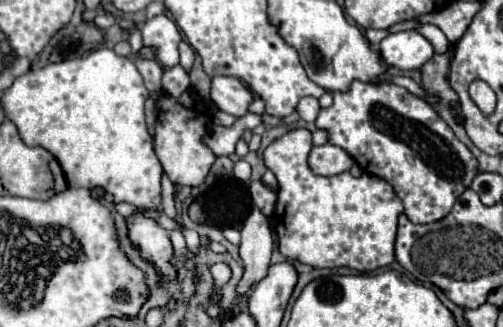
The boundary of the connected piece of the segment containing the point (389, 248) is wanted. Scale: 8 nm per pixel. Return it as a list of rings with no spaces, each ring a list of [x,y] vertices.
[[[291,130],[269,144],[263,154],[267,168],[279,180],[277,206],[275,214],[271,216],[279,240],[279,252],[289,260],[297,260],[313,268],[349,266],[359,272],[373,272],[377,268],[389,266],[395,260],[397,216],[403,212],[403,202],[397,198],[393,186],[371,174],[363,174],[361,178],[353,178],[349,172],[337,176],[315,176],[307,166],[307,154],[311,146],[313,142],[309,130]]]

